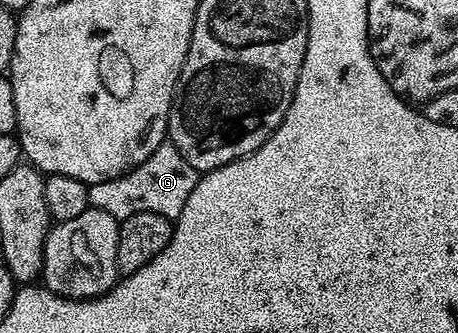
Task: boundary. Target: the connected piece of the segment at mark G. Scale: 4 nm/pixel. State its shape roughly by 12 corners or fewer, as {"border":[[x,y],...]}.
{"border":[[171,142],[126,174],[88,185],[91,207],[119,221],[174,222],[196,168]]}

